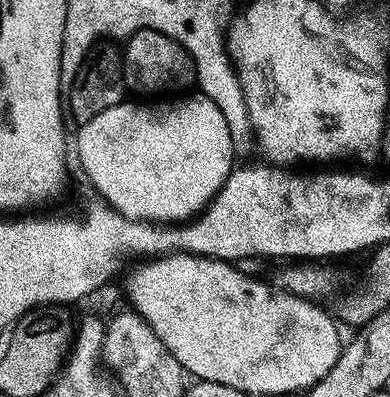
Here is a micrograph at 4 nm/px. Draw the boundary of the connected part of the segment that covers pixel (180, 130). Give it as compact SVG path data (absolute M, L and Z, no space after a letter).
M180 94L175 98L160 98L157 104L131 104L125 102L118 106L110 106L110 110L102 110L102 114L98 114L98 118L90 118L90 122L79 125L77 136L74 136L74 156L80 159L80 168L88 175L90 183L96 187L95 195L104 203L115 210L121 212L126 218L131 220L145 220L151 224L179 224L187 222L194 216L199 216L203 212L205 206L211 202L218 194L218 190L226 182L228 175L232 173L234 161L232 161L232 151L234 145L232 143L232 135L230 134L230 126L226 126L226 118L222 118L222 110L218 110L218 106L214 106L214 102L210 102L210 98L199 94Z

